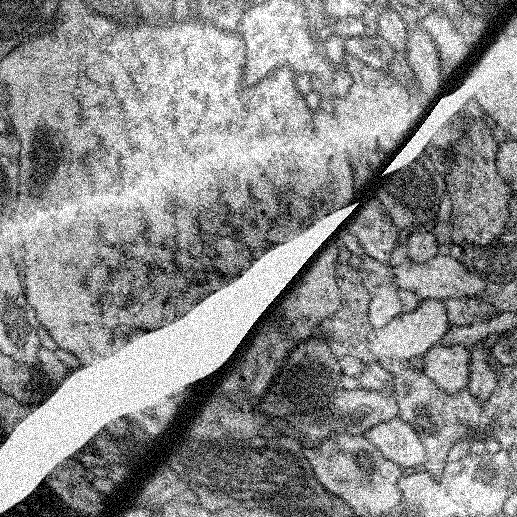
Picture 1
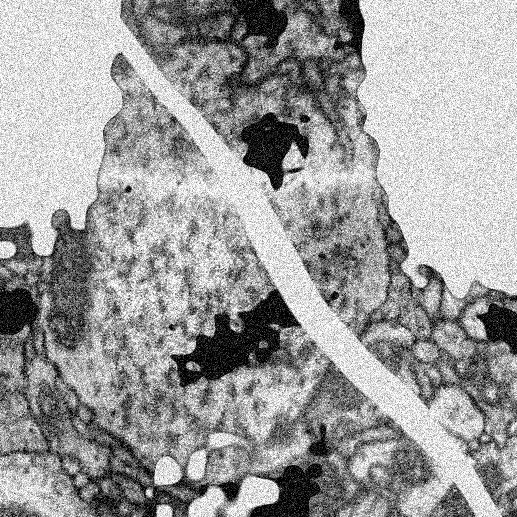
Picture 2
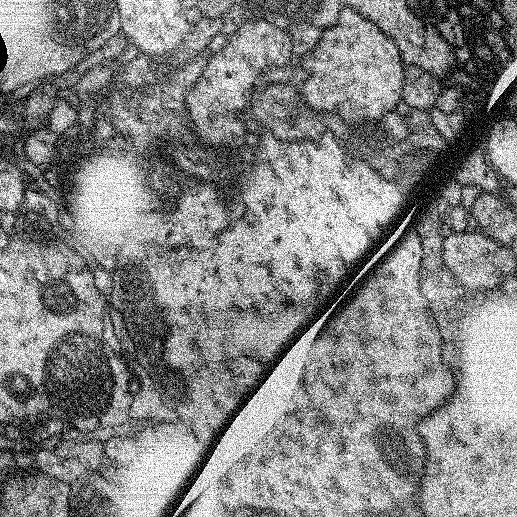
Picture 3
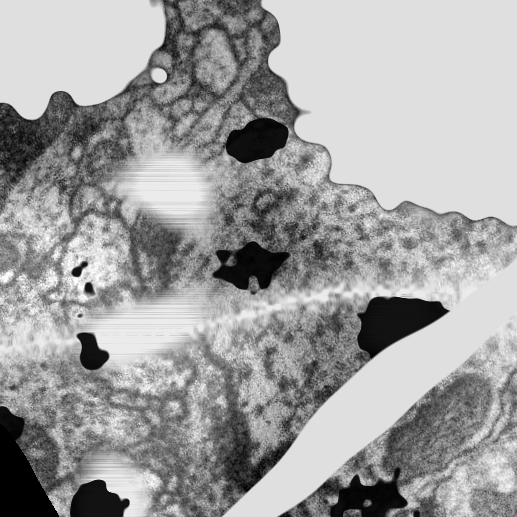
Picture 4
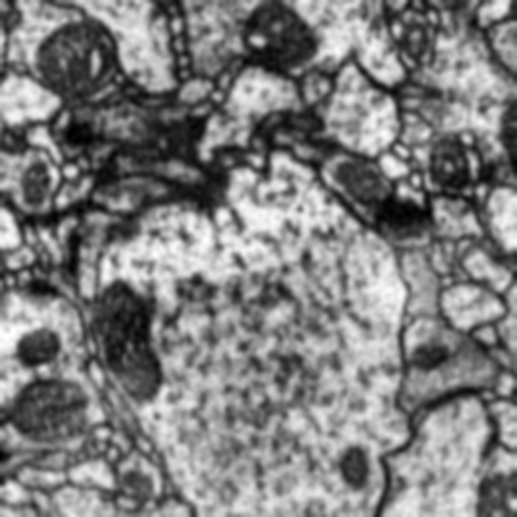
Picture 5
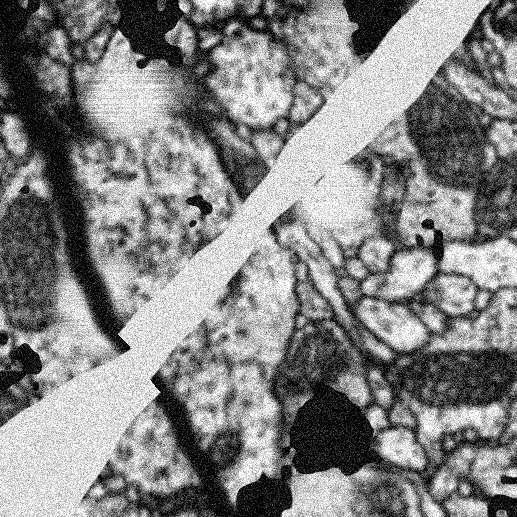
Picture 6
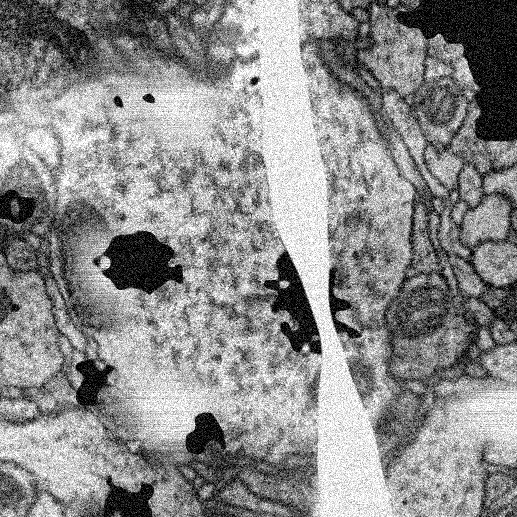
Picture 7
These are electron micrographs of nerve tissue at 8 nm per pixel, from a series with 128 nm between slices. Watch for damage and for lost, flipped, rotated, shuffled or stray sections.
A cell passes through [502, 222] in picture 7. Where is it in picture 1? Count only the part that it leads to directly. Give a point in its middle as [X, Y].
[410, 337]

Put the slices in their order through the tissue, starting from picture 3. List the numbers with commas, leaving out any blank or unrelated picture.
3, 5, 4, 6, 7, 2, 1

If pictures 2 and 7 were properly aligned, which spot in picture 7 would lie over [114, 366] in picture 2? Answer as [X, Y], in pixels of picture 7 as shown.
[140, 328]

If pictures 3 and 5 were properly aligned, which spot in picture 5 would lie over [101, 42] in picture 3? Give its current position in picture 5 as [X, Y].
[100, 95]

